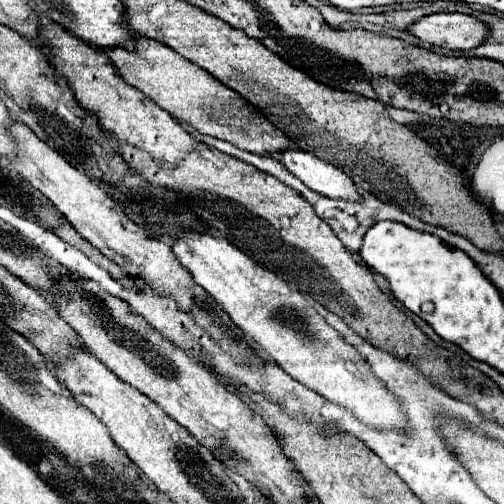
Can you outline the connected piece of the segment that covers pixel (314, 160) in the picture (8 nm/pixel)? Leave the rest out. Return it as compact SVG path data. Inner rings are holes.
M287 149L279 155L279 161L309 189L321 195L343 201L361 201L361 193L347 173L335 165L329 165L327 161L321 161L319 157L313 157L311 153Z

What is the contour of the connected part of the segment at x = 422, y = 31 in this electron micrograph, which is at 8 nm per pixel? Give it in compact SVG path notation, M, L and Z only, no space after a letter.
M435 13L421 17L411 29L421 41L453 51L469 51L483 45L489 37L489 29L473 15L463 13Z

